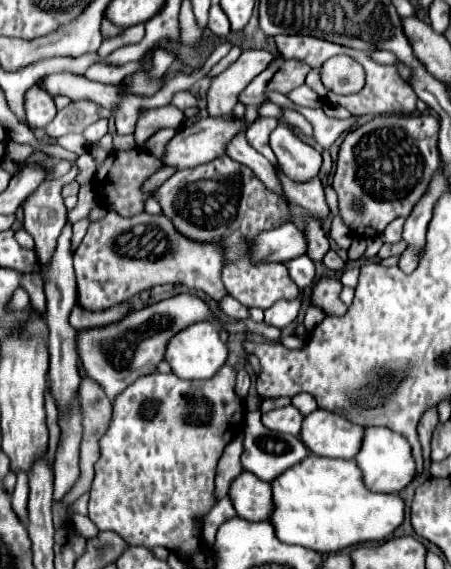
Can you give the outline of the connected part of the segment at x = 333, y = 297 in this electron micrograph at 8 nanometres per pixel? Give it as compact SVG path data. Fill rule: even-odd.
M331 276L319 278L311 290L309 302L311 306L317 306L325 312L325 316L343 316L347 310L339 298L341 294L341 282L339 280L327 280Z

